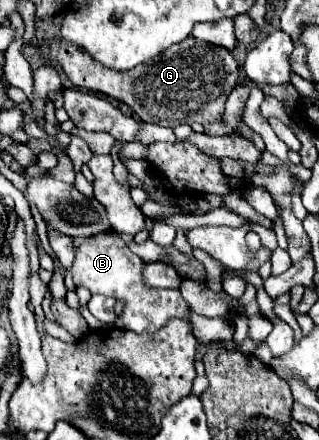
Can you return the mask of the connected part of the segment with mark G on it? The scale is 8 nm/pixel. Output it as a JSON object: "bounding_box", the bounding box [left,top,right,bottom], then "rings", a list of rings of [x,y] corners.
{"bounding_box":[40,37,238,127],"rings":[[[188,37],[186,41],[168,47],[150,63],[138,65],[132,71],[108,69],[94,61],[82,47],[70,45],[68,41],[54,41],[54,45],[42,45],[40,51],[46,59],[60,65],[74,85],[114,97],[132,107],[144,123],[156,123],[162,127],[176,127],[194,121],[220,121],[226,97],[230,95],[238,79],[238,63],[228,49],[214,47],[194,37]]]}

